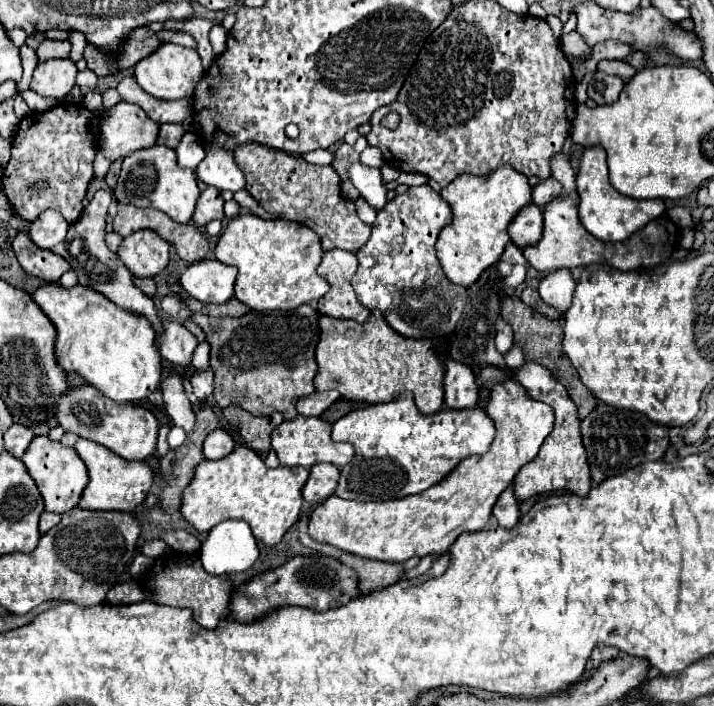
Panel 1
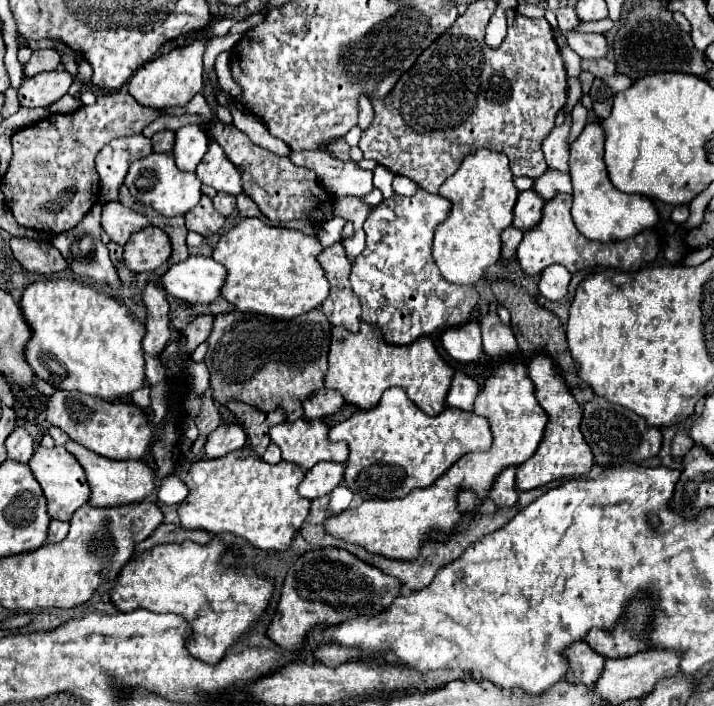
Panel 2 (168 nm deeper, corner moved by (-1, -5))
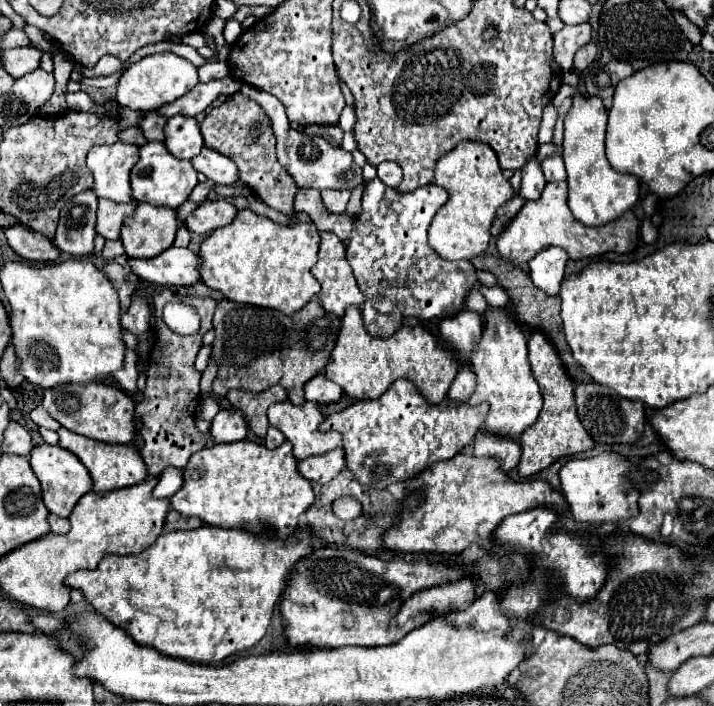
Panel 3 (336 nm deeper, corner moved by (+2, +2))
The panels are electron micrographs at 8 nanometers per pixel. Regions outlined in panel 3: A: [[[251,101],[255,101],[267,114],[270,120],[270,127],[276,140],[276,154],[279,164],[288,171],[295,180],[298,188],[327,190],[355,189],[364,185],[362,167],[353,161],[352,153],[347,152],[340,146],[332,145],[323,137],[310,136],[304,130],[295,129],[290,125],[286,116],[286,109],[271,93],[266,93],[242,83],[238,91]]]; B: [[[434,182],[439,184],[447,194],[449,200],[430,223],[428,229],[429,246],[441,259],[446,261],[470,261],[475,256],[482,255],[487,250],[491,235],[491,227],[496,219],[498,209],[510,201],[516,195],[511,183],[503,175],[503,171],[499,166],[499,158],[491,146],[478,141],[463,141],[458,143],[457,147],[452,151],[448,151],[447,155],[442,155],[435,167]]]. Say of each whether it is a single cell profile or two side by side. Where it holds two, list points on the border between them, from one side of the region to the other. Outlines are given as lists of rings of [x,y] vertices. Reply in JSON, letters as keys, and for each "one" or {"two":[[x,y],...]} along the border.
{"A":"one","B":"one"}

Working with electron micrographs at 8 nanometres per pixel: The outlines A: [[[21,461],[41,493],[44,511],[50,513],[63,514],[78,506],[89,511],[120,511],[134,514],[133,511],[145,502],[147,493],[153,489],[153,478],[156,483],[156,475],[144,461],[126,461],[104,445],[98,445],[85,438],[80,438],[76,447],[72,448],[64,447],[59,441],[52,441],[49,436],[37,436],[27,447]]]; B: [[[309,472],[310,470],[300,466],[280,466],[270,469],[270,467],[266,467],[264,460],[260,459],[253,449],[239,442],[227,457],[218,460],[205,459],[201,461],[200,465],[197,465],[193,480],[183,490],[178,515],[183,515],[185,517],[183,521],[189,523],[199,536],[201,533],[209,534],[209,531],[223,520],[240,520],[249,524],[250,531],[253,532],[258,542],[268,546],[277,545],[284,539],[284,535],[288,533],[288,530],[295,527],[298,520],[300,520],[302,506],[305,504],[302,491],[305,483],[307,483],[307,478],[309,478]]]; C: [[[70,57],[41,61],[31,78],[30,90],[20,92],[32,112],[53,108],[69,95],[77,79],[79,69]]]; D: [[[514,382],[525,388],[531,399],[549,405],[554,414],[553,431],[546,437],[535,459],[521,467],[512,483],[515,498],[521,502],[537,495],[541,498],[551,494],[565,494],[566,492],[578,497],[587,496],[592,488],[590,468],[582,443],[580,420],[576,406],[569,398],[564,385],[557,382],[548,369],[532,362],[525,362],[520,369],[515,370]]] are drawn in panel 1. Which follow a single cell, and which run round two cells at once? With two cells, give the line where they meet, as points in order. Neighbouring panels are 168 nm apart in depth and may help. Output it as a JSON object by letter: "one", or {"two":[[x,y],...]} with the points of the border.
{"A":{"two":[[73,448],[85,465],[88,478],[79,497],[78,505]]},"B":"one","C":{"two":[[30,90],[34,90],[43,96],[56,97],[59,100]]},"D":"one"}

